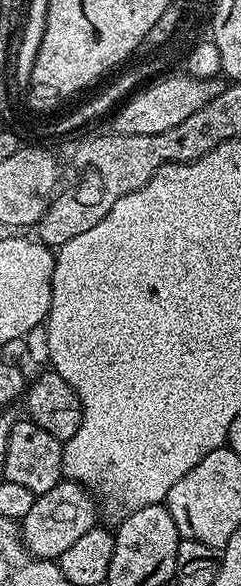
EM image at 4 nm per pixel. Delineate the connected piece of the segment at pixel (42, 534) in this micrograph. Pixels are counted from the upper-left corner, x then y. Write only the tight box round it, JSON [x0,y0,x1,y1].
[20,480,96,559]

